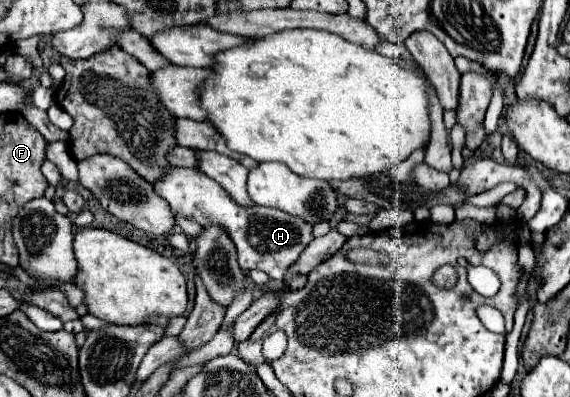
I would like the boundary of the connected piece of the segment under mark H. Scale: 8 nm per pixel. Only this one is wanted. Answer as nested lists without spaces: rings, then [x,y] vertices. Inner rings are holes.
[[[172,167],[168,173],[154,183],[154,189],[160,197],[164,197],[174,213],[182,213],[188,219],[200,225],[220,225],[224,227],[238,249],[238,263],[244,271],[260,269],[268,273],[272,279],[282,281],[288,267],[300,257],[300,253],[308,247],[312,237],[312,227],[300,217],[292,217],[284,211],[270,209],[270,207],[250,207],[244,209],[236,205],[230,195],[210,177],[206,177],[198,169],[180,169]]]

